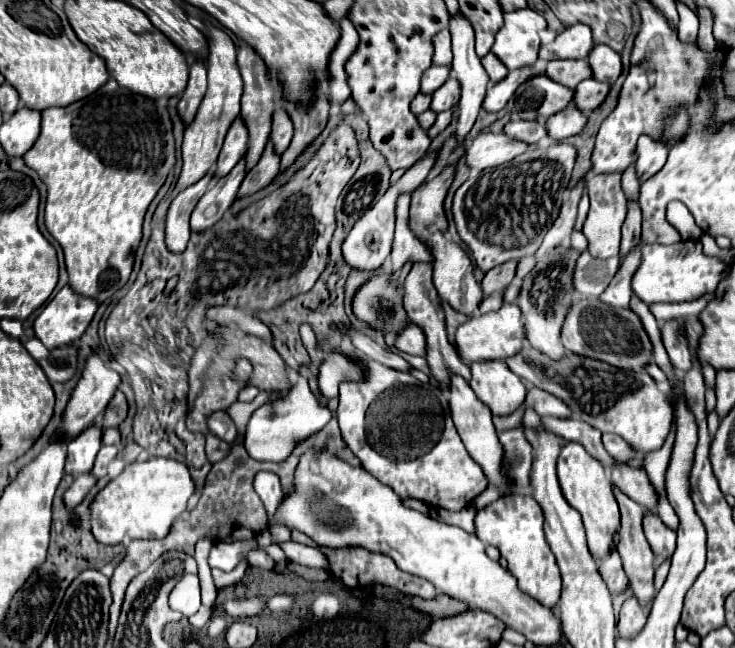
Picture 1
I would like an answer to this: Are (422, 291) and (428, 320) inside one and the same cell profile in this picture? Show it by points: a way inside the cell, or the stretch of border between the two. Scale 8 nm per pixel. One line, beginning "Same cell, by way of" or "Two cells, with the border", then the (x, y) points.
Same cell, by way of (427, 321)

